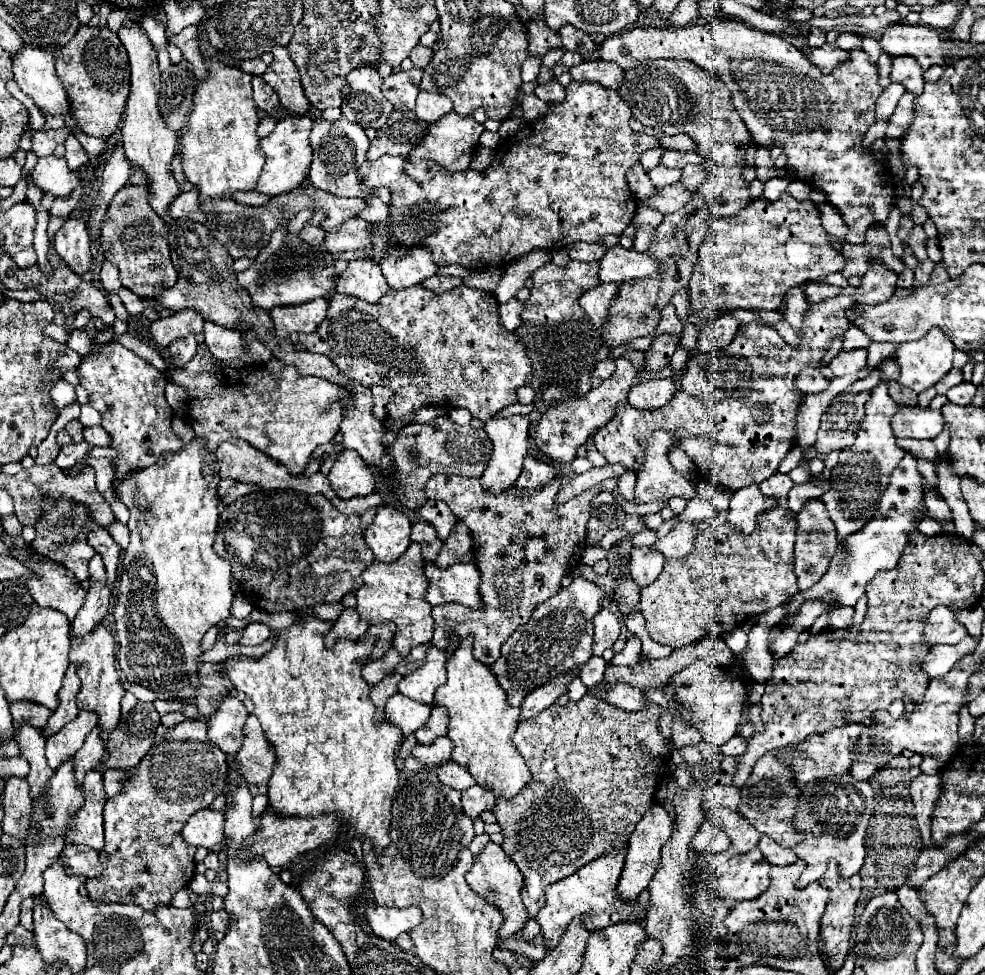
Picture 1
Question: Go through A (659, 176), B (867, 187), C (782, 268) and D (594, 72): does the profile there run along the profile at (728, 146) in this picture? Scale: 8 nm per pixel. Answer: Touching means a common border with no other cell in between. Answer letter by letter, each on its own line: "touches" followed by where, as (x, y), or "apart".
A: apart
B: touches (707, 73)
C: touches (739, 210)
D: touches (622, 79)

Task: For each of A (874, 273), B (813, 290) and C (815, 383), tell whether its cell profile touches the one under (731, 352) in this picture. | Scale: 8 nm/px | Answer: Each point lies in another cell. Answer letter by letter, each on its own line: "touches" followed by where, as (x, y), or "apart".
A: touches (851, 297)
B: touches (819, 300)
C: touches (796, 375)

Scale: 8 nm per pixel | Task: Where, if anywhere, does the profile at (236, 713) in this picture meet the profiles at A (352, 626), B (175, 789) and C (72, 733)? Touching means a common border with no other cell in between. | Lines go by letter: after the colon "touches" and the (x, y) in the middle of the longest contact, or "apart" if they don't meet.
A: apart
B: touches (215, 743)
C: apart

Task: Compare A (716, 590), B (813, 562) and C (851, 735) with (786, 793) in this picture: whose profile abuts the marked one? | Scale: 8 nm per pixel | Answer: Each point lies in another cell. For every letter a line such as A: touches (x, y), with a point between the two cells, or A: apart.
A: apart
B: apart
C: touches (792, 769)

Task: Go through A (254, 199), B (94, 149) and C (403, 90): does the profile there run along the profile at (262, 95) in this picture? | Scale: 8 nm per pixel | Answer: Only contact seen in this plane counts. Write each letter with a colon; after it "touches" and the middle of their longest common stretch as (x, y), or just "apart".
A: apart
B: apart
C: apart

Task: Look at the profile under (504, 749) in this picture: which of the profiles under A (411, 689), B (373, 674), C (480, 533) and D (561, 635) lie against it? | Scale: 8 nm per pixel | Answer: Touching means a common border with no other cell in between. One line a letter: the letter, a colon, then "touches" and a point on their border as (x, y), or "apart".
A: touches (442, 683)
B: apart
C: touches (473, 654)
D: touches (497, 679)

